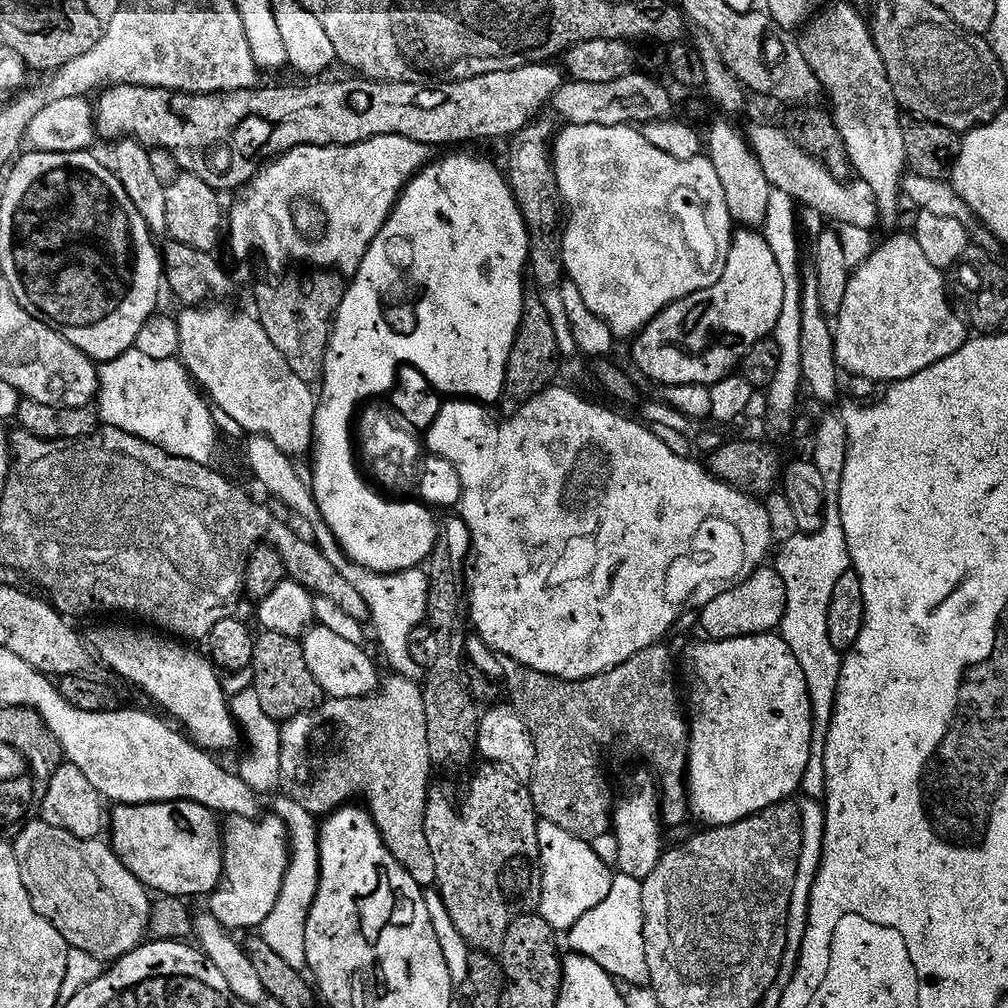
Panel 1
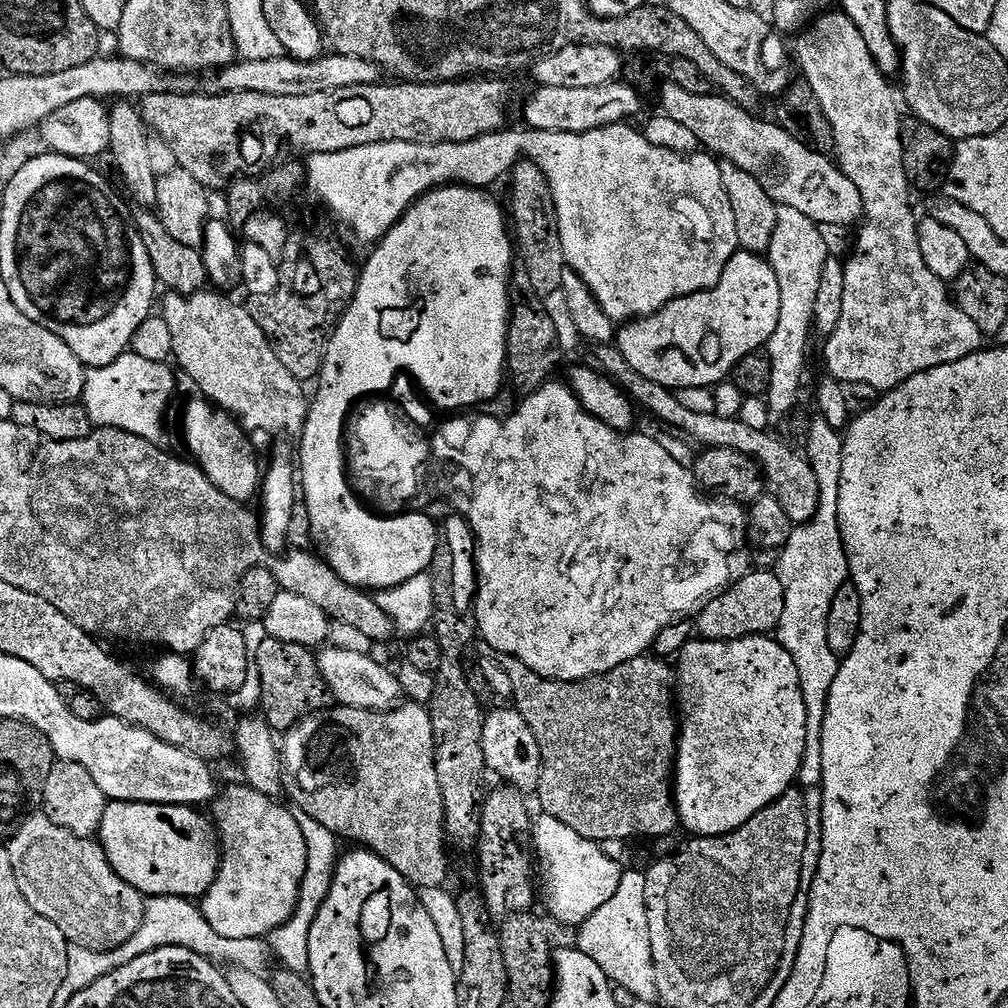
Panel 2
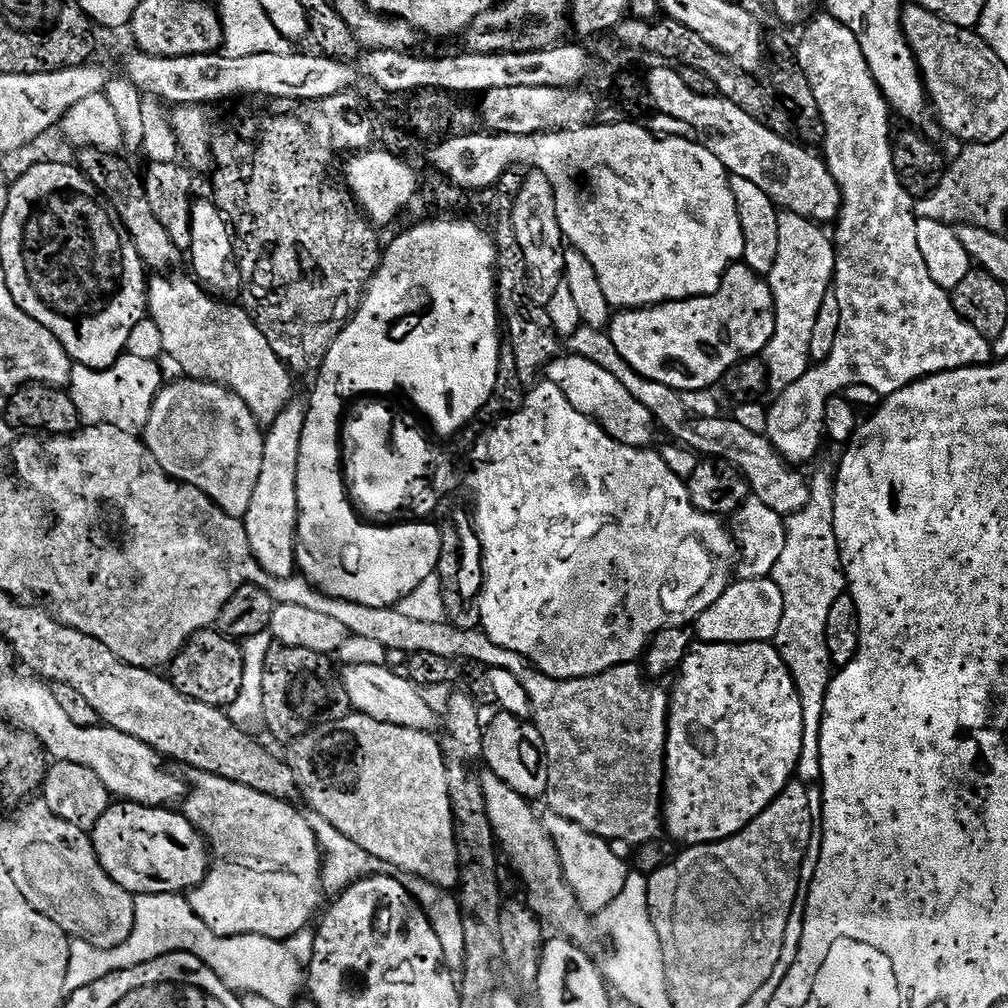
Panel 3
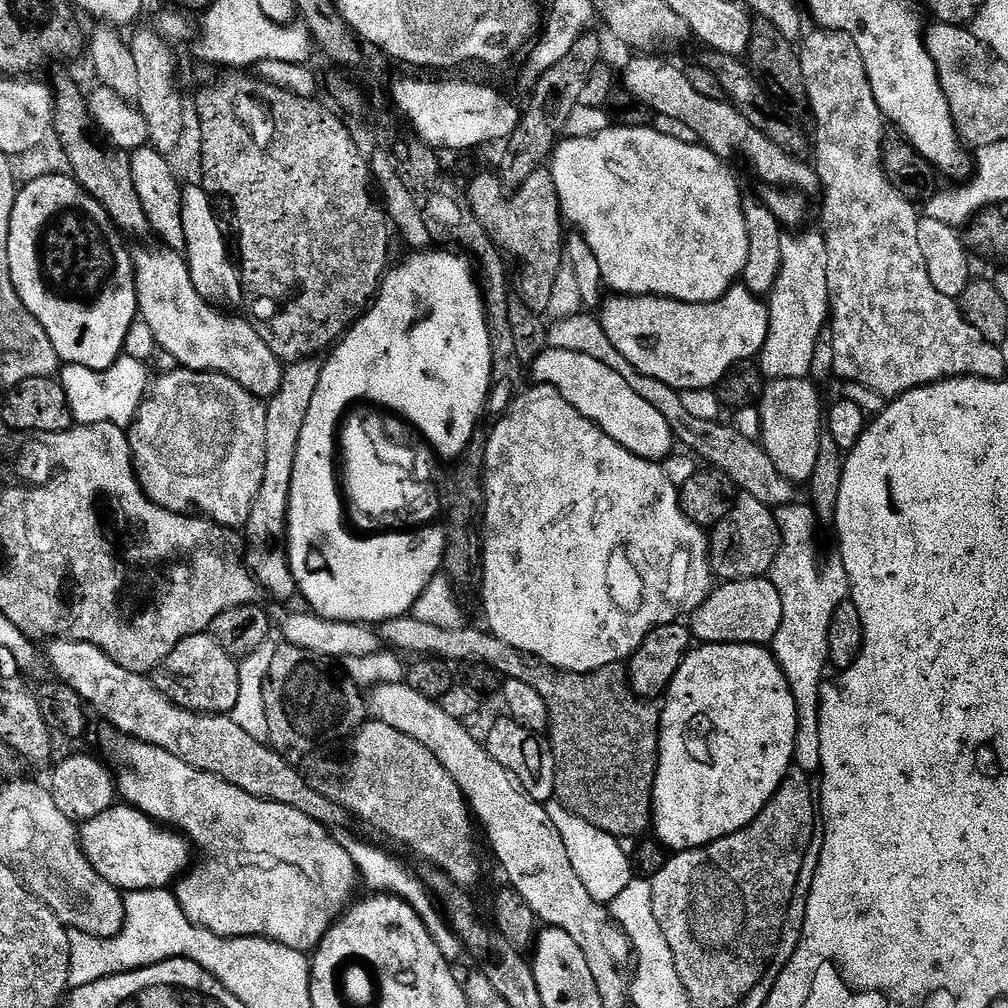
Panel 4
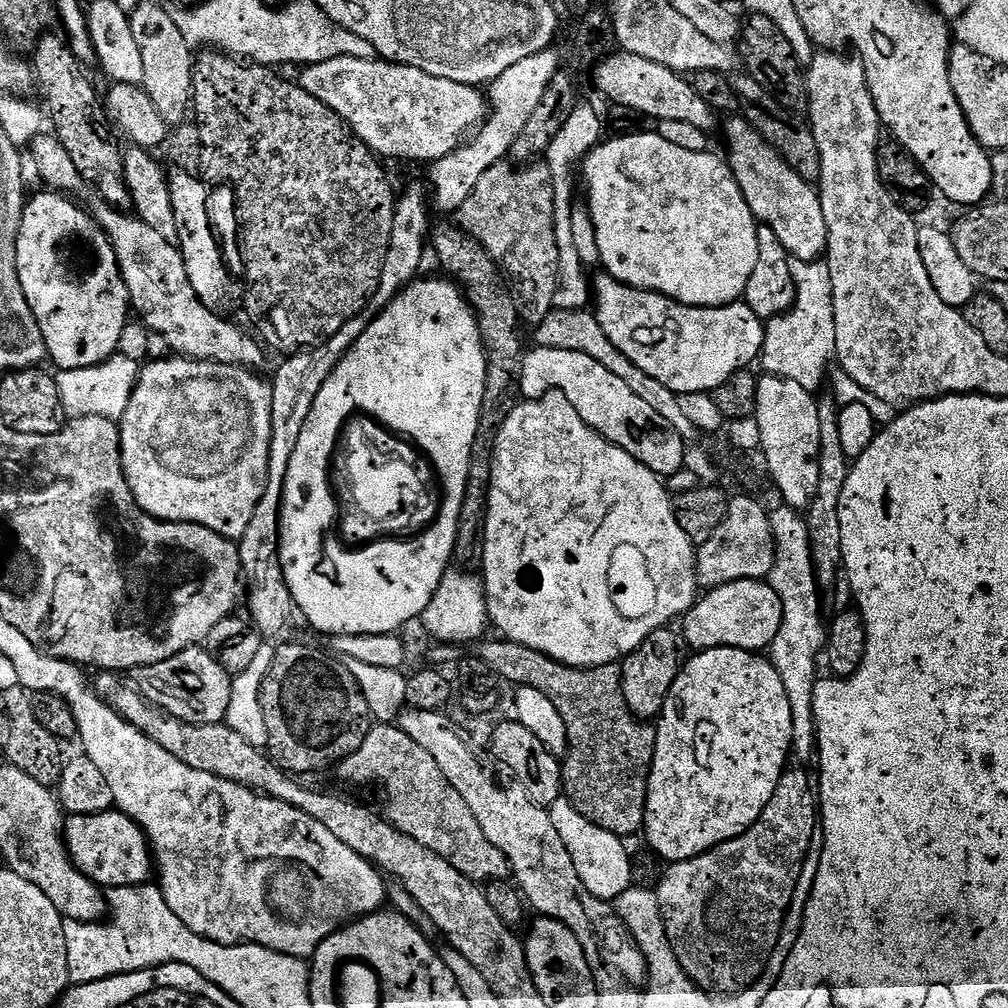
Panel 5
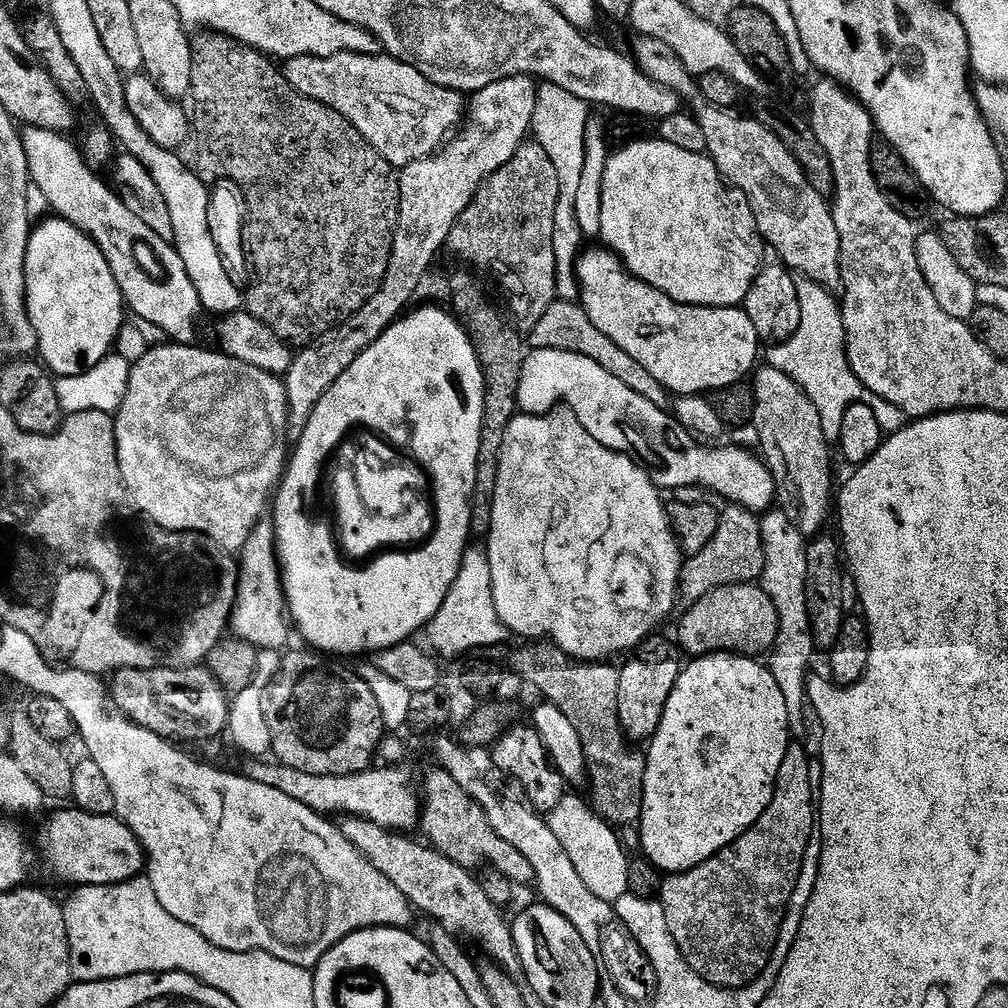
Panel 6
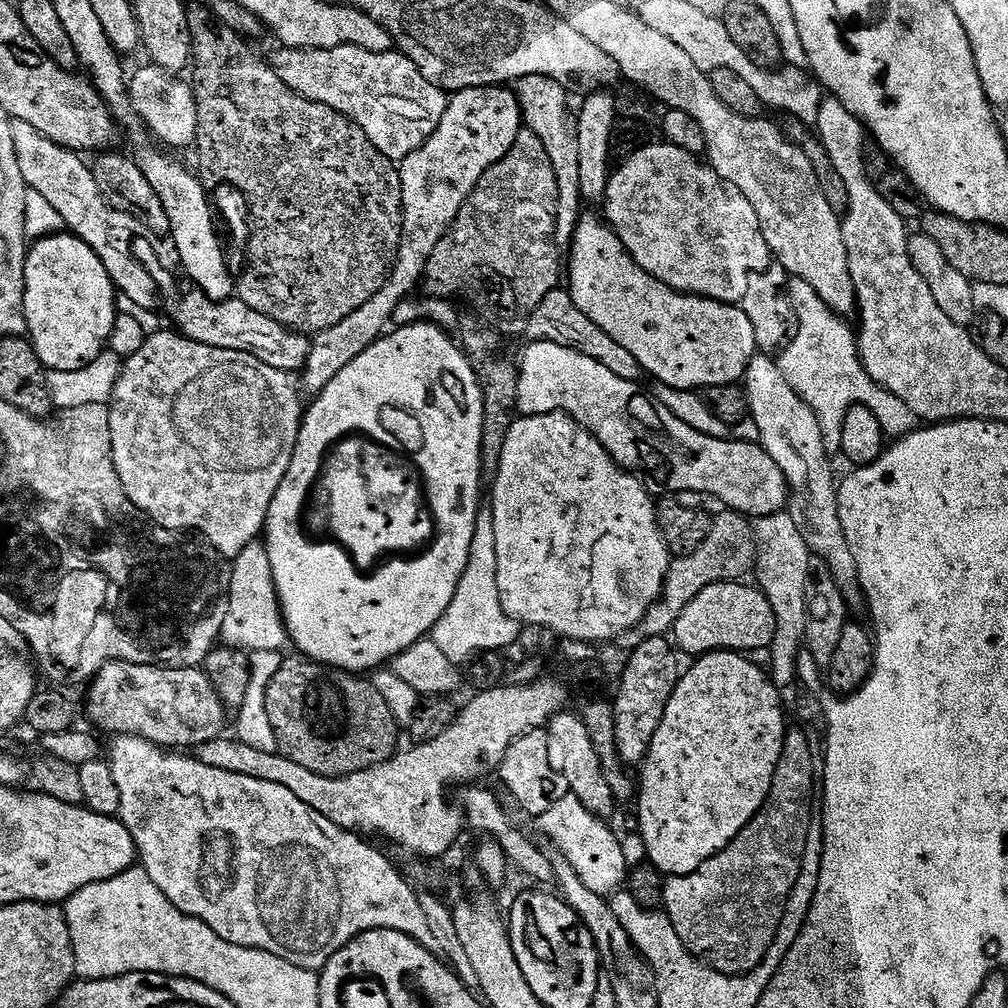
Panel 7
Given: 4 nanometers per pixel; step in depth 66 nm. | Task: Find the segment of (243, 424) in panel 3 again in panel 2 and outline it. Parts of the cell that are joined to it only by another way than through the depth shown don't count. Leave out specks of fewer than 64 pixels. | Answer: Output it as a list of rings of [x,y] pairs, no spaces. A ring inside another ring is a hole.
[[[207,399],[188,400],[188,409],[184,412],[184,428],[188,431],[188,448],[205,476],[226,494],[241,502],[257,495],[262,484],[262,464],[256,461],[256,452],[252,449],[249,433],[229,413],[213,406]]]

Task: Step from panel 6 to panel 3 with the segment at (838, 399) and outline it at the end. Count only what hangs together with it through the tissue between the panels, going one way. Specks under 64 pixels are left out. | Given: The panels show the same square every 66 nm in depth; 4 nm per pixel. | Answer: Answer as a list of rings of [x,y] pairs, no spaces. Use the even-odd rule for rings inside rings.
[[[781,211],[778,218],[778,256],[774,266],[766,273],[766,279],[776,307],[774,334],[765,346],[762,359],[768,368],[768,386],[773,393],[786,390],[810,367],[808,339],[814,322],[818,320],[818,309],[822,298],[834,284],[836,249],[831,235],[823,232],[821,225],[793,212]]]

